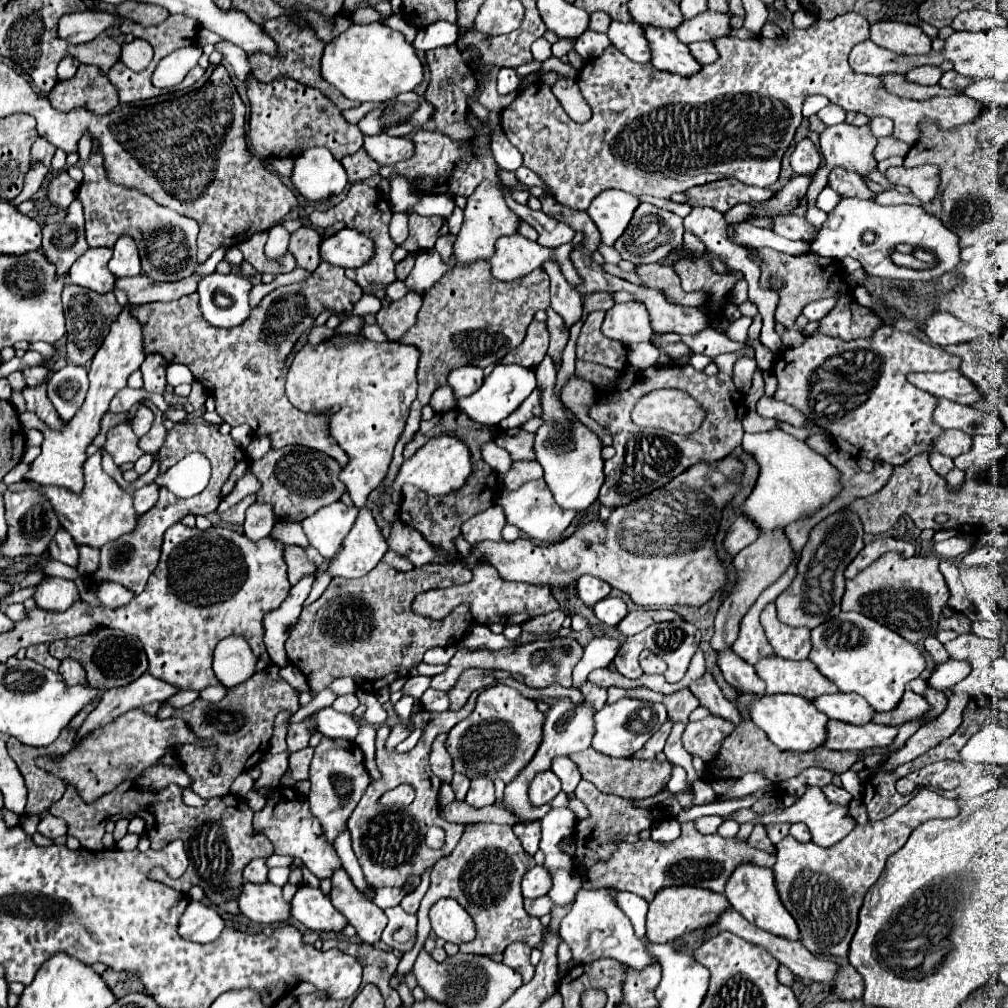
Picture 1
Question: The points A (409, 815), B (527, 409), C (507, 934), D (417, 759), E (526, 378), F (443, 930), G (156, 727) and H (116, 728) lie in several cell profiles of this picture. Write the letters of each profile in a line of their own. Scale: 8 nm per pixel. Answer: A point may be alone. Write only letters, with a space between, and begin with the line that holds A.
A D
B
C
E
F
G H

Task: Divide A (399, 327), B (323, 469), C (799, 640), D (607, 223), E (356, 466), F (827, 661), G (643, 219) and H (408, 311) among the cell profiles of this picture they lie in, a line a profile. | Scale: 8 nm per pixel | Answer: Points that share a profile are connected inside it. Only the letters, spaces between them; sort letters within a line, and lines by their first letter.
A H
B
C
D
E
F
G

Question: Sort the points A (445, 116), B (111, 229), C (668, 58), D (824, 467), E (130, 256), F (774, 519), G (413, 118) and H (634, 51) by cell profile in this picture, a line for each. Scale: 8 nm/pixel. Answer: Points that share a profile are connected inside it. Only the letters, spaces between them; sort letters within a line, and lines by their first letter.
A
B
C
D F
E
G
H

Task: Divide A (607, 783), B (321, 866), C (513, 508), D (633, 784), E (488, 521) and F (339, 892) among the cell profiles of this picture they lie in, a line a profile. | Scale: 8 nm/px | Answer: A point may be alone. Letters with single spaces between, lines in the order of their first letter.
A D
B
C
E
F

